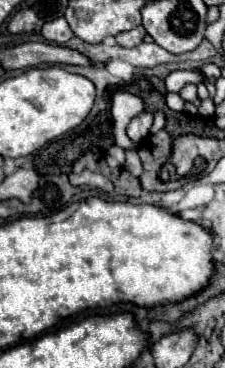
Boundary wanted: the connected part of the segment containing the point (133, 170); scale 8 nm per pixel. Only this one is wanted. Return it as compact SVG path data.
M127 149L127 163L125 163L125 169L127 169L131 175L135 175L135 177L141 175L143 167L141 167L141 161L139 161L139 155L137 155L135 149Z

